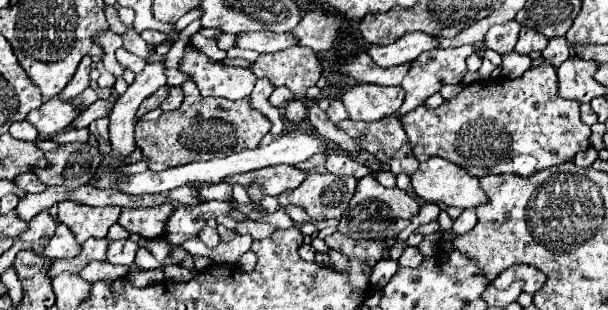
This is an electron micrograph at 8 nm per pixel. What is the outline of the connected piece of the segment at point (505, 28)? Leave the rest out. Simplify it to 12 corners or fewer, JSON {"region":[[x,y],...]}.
{"region":[[494,25],[484,37],[488,49],[512,53],[520,25]]}

